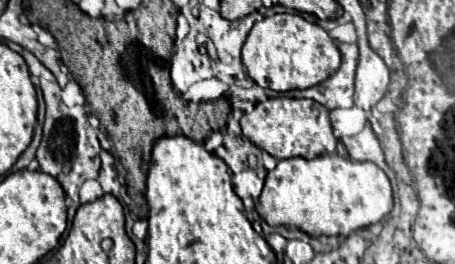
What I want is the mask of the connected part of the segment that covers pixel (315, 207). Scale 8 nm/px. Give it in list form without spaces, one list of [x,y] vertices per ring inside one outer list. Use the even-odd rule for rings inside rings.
[[[339,155],[315,159],[291,157],[277,163],[265,177],[257,213],[269,225],[291,225],[309,237],[343,235],[379,223],[393,207],[393,191],[387,175],[375,163],[359,163]]]

